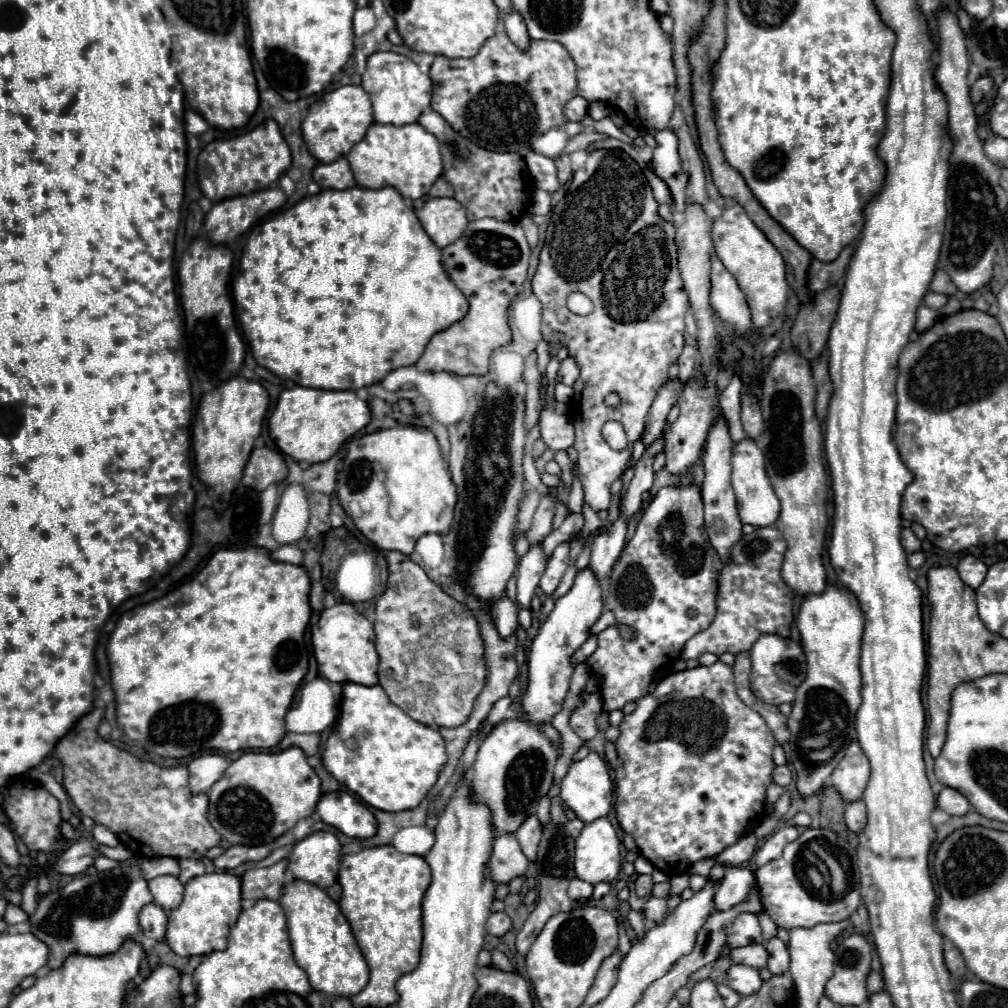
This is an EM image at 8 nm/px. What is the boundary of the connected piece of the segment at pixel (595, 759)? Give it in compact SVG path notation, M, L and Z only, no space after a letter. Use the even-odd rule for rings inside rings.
M590 752L586 758L574 762L568 770L568 774L562 780L562 790L560 790L560 798L564 800L564 804L576 812L576 816L582 822L592 822L596 818L604 818L608 816L610 808L612 808L612 792L614 792L614 782L610 778L610 770L608 764L604 762L604 758L596 752Z

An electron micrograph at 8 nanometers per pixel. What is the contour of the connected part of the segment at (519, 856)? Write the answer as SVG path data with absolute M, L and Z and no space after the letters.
M498 836L494 840L494 850L488 860L490 880L494 884L506 884L528 870L528 860L520 850L516 836Z

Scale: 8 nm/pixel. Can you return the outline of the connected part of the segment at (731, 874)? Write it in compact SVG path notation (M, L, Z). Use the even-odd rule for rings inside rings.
M726 866L726 874L714 896L714 910L730 910L746 902L754 890L754 872L750 868Z

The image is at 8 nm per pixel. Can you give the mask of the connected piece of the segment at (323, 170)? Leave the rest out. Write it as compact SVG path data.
M344 156L332 164L318 164L312 172L312 178L322 190L346 190L356 186L350 164Z

